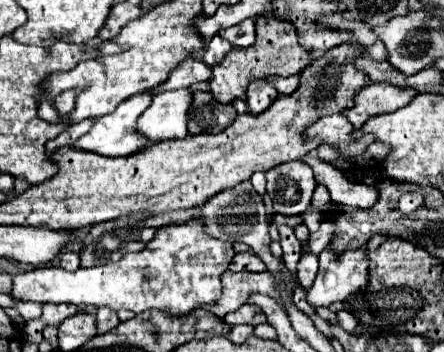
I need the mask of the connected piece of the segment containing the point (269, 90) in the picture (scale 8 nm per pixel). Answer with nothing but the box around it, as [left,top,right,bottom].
[246,79,278,115]

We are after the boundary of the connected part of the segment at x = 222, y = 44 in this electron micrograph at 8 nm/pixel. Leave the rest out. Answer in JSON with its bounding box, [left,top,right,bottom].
[202,35,232,67]

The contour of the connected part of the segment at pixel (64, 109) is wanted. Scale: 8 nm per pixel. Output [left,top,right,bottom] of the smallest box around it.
[52,89,76,115]

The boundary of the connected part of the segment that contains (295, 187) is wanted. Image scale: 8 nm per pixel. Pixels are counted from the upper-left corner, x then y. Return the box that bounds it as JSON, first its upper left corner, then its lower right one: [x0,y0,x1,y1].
[266,161,316,217]

